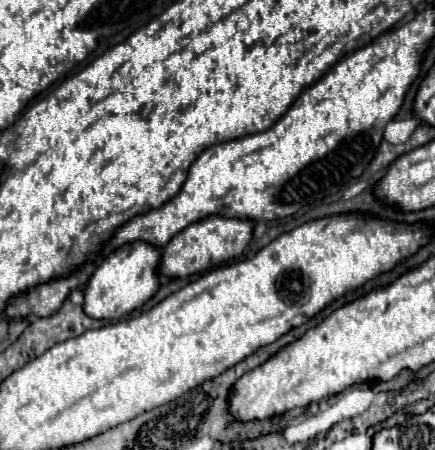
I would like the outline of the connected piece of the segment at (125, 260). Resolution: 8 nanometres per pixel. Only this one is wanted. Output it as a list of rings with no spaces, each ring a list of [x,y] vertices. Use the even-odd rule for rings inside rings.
[[[133,242],[117,248],[97,266],[91,280],[87,282],[83,312],[93,320],[119,320],[141,308],[159,288],[159,278],[155,272],[159,256],[161,250],[145,242]]]

